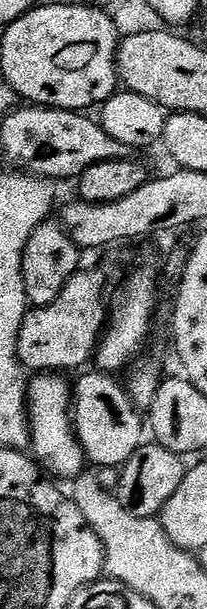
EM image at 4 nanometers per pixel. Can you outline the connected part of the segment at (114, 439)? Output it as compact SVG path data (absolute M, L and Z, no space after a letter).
M85 371L72 386L73 430L77 432L77 441L85 453L86 462L90 466L102 465L105 469L116 470L123 467L135 455L135 451L143 444L141 438L141 425L143 429L142 414L129 400L122 382L116 376L100 371Z

